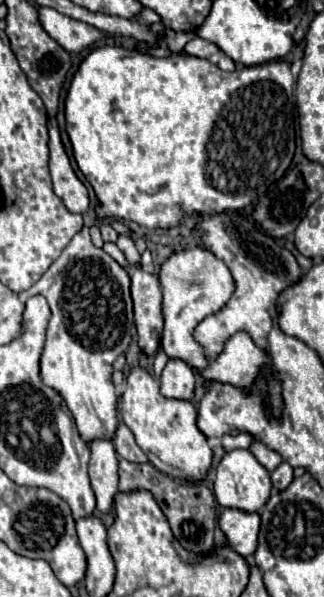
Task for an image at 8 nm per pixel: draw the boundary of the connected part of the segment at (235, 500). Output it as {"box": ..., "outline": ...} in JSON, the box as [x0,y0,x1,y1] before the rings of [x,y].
{"box":[214,450,272,510],"outline":[[[230,450],[222,456],[218,468],[216,468],[216,482],[214,482],[214,496],[218,500],[218,504],[226,506],[226,508],[240,508],[240,510],[260,510],[266,500],[268,494],[272,490],[272,482],[270,482],[270,472],[256,460],[256,456],[250,450]]]}

